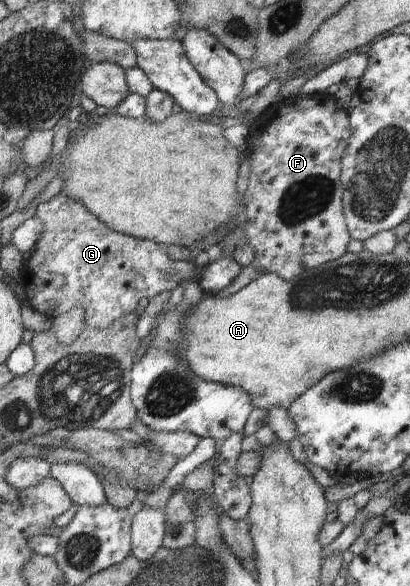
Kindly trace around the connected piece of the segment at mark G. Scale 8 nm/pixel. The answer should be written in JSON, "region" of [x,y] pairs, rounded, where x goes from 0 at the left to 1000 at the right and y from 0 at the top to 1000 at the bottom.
{"region":[[[149,326],[144,328],[139,333],[132,333],[124,340],[120,340],[120,343],[112,345],[100,345],[85,362],[85,369],[95,372],[100,377],[105,377],[105,396],[98,399],[95,408],[88,411],[88,416],[80,422],[80,428],[76,432],[76,437],[71,440],[71,444],[56,451],[56,456],[51,459],[51,468],[54,468],[54,481],[61,486],[63,497],[66,497],[66,515],[76,520],[73,524],[80,526],[83,529],[90,529],[95,534],[102,534],[105,538],[112,538],[117,543],[129,544],[132,541],[139,541],[141,538],[149,538],[154,532],[168,531],[171,527],[185,526],[185,524],[202,524],[205,527],[205,551],[207,556],[217,556],[220,560],[237,560],[237,561],[251,561],[259,558],[266,558],[266,555],[271,555],[283,544],[290,544],[298,538],[320,534],[324,531],[329,531],[329,524],[334,524],[334,520],[339,520],[339,514],[344,514],[344,510],[349,510],[349,507],[354,507],[354,510],[363,510],[371,507],[378,507],[380,503],[388,503],[388,500],[398,498],[398,497],[417,497],[420,493],[427,493],[427,490],[432,490],[432,486],[444,486],[449,485],[451,488],[451,481],[459,476],[478,476],[480,483],[485,483],[485,476],[493,473],[490,468],[483,466],[483,459],[480,454],[488,456],[488,452],[480,452],[480,449],[476,445],[461,445],[461,447],[439,447],[439,445],[424,445],[412,442],[412,439],[407,437],[407,432],[400,425],[400,420],[390,418],[390,416],[380,416],[376,411],[368,410],[351,410],[344,406],[327,406],[324,403],[295,398],[295,396],[283,396],[276,394],[268,387],[261,387],[259,381],[251,381],[251,375],[244,375],[224,360],[217,360],[207,350],[202,350],[202,346],[198,346],[193,341],[185,341],[178,334],[166,334],[159,328]]]}

